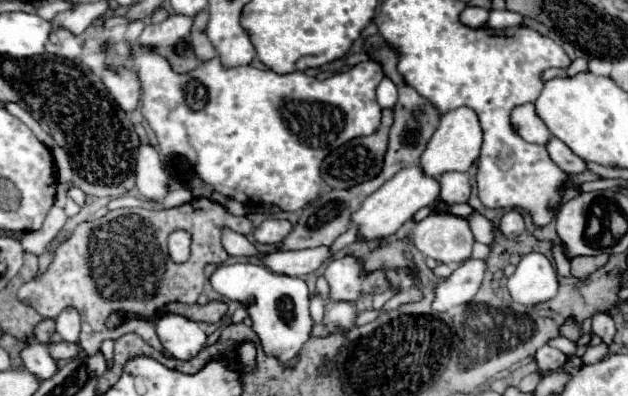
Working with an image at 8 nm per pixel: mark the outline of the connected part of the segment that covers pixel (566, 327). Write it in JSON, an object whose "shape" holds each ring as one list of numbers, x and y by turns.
{"shape":[[567,317,559,327,559,335,567,337,569,341,577,341,581,335,581,325,575,321,575,317]]}

